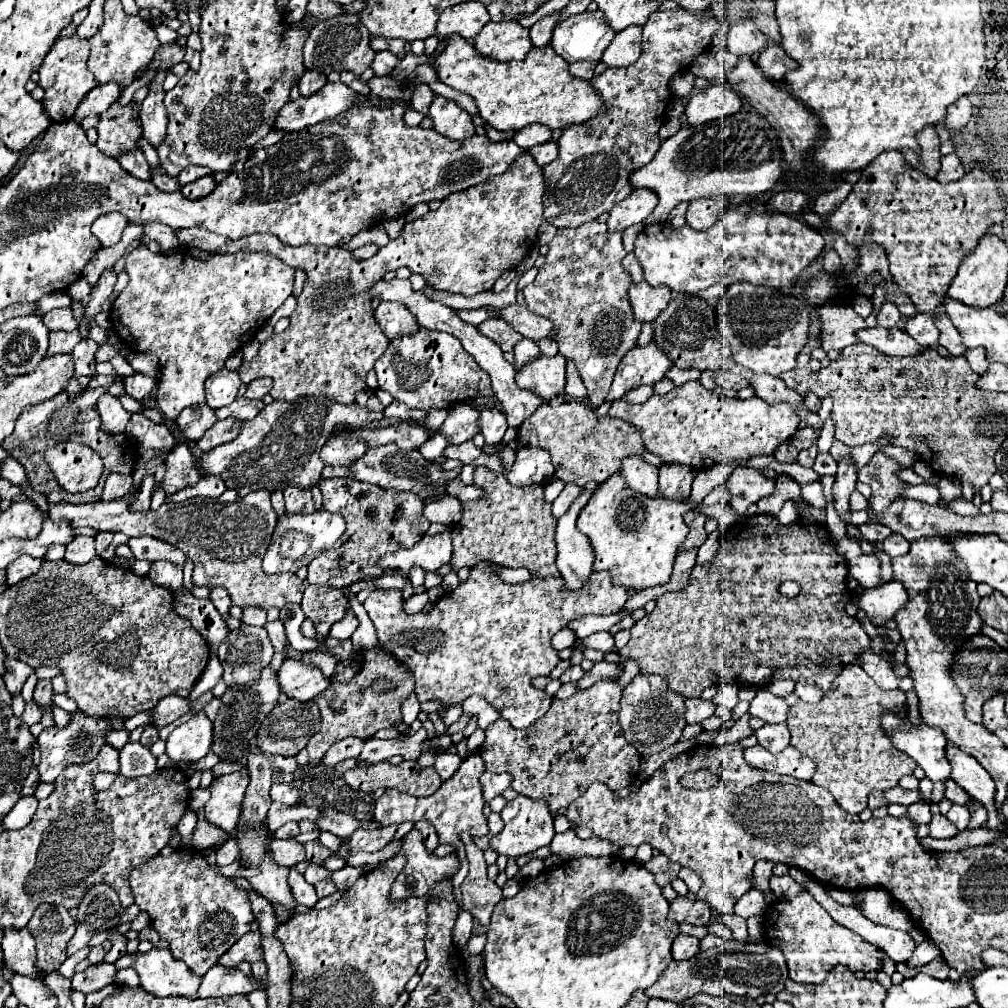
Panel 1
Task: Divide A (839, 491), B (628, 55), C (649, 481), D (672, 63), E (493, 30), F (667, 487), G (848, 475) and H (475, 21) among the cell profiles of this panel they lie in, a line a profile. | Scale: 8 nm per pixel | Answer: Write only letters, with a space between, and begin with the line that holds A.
A G
B
C
D
E
F
H

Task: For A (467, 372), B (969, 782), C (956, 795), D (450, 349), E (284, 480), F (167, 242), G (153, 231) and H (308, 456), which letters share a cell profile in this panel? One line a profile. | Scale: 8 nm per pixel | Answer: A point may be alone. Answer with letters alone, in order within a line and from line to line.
A D
B
C
E H
F G

